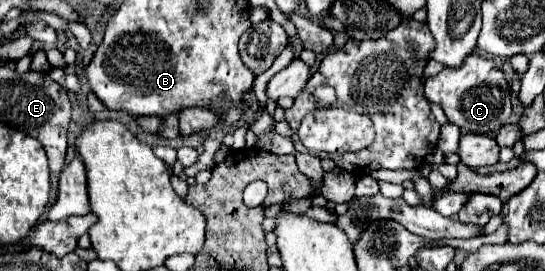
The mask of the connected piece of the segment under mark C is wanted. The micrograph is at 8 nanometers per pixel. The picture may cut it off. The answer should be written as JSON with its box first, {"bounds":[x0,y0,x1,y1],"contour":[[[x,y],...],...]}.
{"bounds":[425,54,511,136],"contour":[[[469,54],[459,68],[443,68],[437,76],[425,80],[425,98],[443,108],[451,124],[457,124],[461,132],[493,136],[511,116],[511,90],[503,72],[493,60],[479,54]]]}

